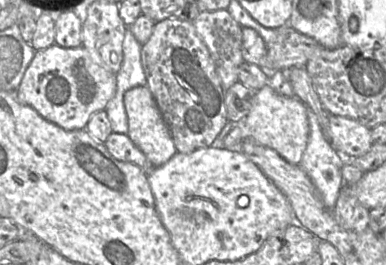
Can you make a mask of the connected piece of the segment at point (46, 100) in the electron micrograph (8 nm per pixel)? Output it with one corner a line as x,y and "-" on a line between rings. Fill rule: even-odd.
54,44
46,49
36,51
16,93
22,103
34,108
44,119
67,131
81,130
85,129
91,116
104,110
114,97
116,80
116,74
102,66
99,58
91,56
83,46
64,48

